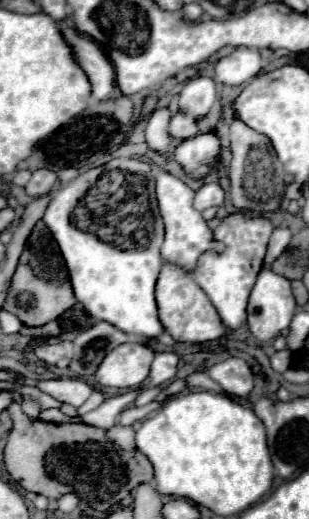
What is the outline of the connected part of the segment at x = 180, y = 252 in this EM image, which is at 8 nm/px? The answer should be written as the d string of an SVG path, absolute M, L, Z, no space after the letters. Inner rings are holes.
M161 172L155 180L155 196L157 196L161 218L165 222L165 242L161 248L161 256L165 262L175 262L191 272L191 268L195 266L195 262L203 250L211 250L211 248L223 250L223 246L219 246L219 242L215 242L211 238L211 228L203 220L201 212L197 212L193 208L195 192L183 180L179 180L177 176L173 176L169 172Z

